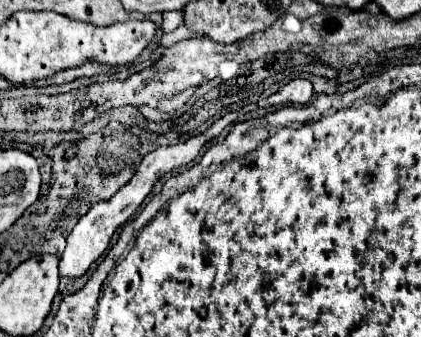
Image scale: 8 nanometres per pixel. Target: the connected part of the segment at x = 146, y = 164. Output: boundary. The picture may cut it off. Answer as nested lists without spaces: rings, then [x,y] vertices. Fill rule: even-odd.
[[[226,113],[220,121],[216,121],[206,133],[198,135],[198,137],[190,137],[188,141],[184,143],[178,143],[178,145],[166,145],[166,147],[158,147],[154,149],[152,153],[148,153],[140,167],[136,169],[132,181],[128,181],[128,185],[124,185],[124,189],[118,189],[116,195],[112,195],[108,201],[98,201],[96,205],[90,207],[90,211],[76,223],[76,227],[72,229],[72,233],[68,235],[68,245],[64,249],[64,255],[60,257],[60,275],[64,277],[82,277],[88,267],[98,259],[102,257],[102,253],[108,249],[110,245],[110,237],[114,235],[114,231],[120,227],[120,223],[126,223],[134,213],[136,209],[140,207],[140,203],[144,201],[144,197],[152,191],[152,187],[156,185],[156,181],[168,173],[168,171],[174,171],[174,169],[180,169],[184,165],[188,165],[190,161],[196,159],[196,155],[200,153],[200,149],[212,141],[214,137],[218,137],[228,125],[232,125],[236,121],[236,113]]]

